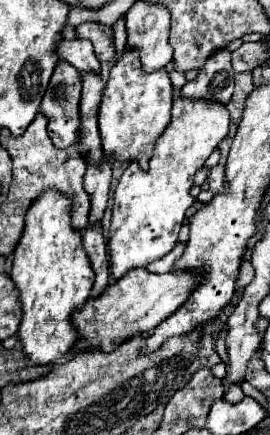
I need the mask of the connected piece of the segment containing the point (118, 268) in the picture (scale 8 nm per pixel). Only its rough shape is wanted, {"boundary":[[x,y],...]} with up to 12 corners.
{"boundary":[[175,99],[149,171],[127,165],[111,217],[111,275],[177,243],[193,177],[229,111]]}

